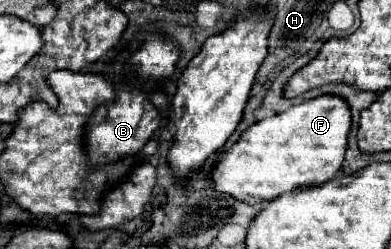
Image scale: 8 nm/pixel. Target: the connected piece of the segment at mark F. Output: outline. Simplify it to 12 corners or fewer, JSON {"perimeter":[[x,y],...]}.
{"perimeter":[[322,95],[248,127],[210,181],[244,203],[330,181],[348,103]]}

